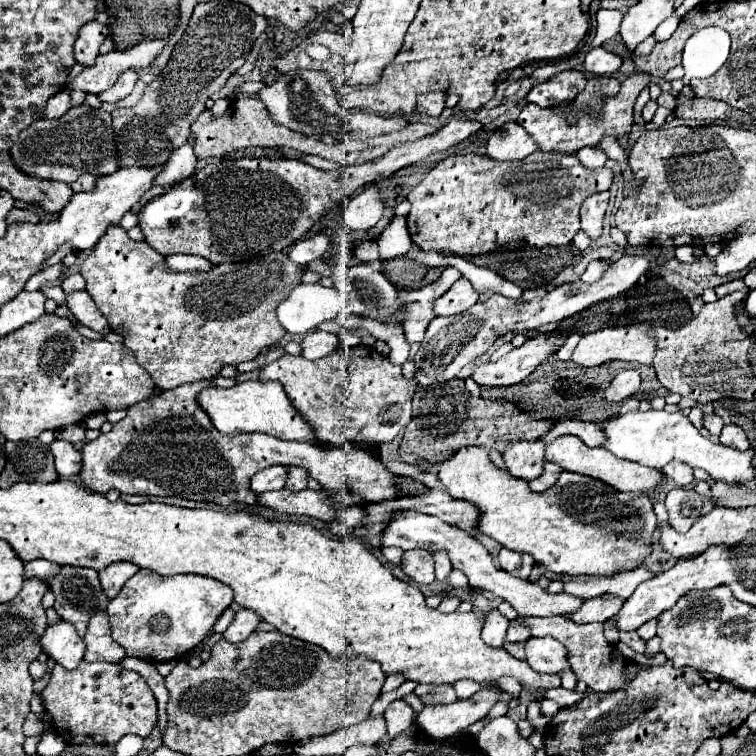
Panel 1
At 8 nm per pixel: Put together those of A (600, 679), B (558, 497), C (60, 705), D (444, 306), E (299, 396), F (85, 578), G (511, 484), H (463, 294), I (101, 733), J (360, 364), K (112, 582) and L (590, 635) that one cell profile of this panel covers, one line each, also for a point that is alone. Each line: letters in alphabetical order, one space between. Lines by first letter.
A L
B G
C I
D H
E J
F
K

